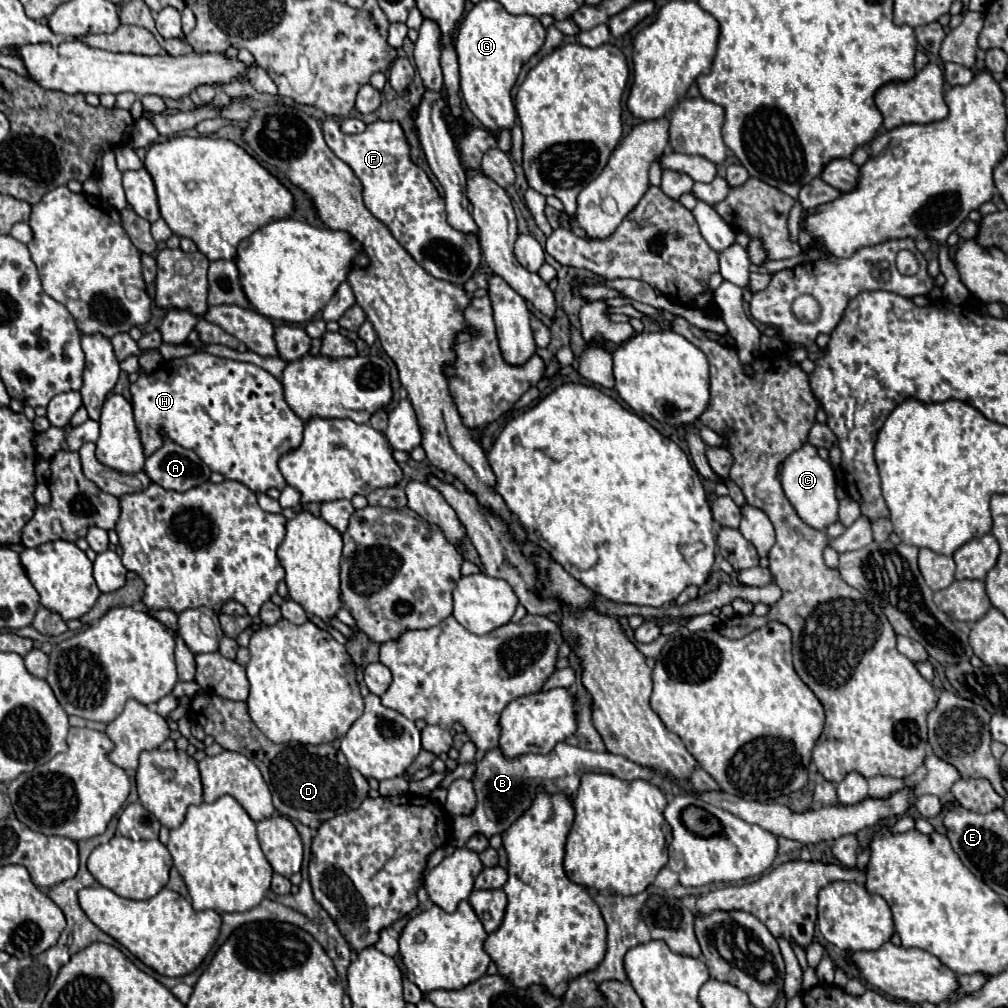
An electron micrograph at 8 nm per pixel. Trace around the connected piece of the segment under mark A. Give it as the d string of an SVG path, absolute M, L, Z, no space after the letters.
M164 439L162 447L146 459L144 471L154 483L158 483L164 489L172 489L172 491L188 491L192 487L198 487L210 481L210 475L212 475L212 469L206 463L202 463L202 459L192 449L180 447L178 443L172 443L170 439Z

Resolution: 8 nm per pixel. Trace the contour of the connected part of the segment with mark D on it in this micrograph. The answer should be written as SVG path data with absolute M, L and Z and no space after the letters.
M200 693L190 703L192 719L202 725L206 735L212 735L222 749L236 751L246 755L260 767L264 781L270 787L274 809L292 819L318 829L320 823L354 811L360 807L364 797L368 797L368 781L356 771L350 769L342 751L332 745L302 745L302 743L272 743L266 735L252 723L246 703L224 699L214 693Z

